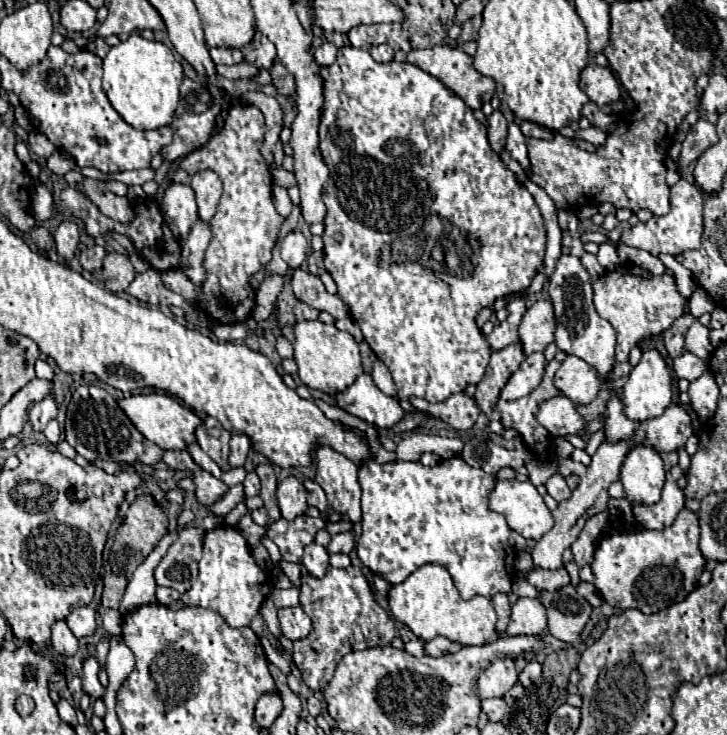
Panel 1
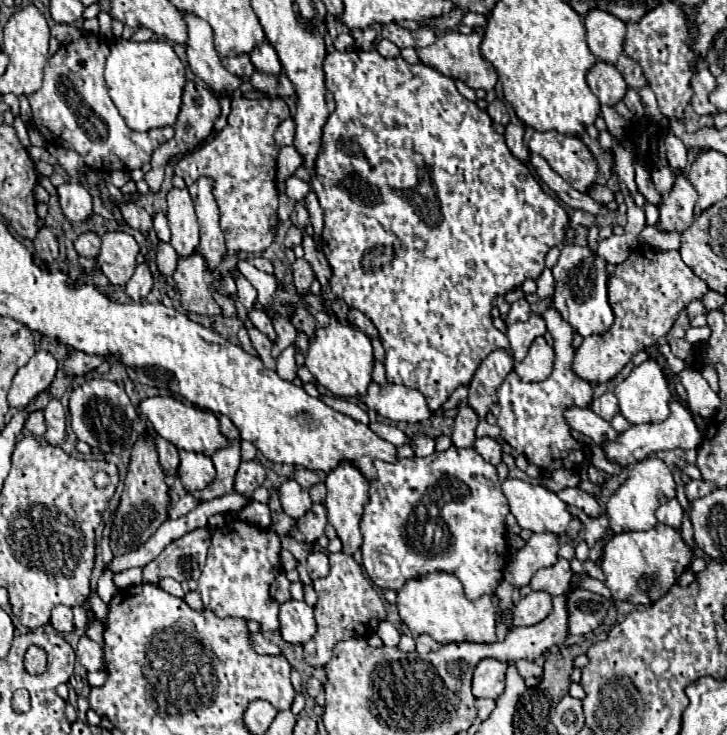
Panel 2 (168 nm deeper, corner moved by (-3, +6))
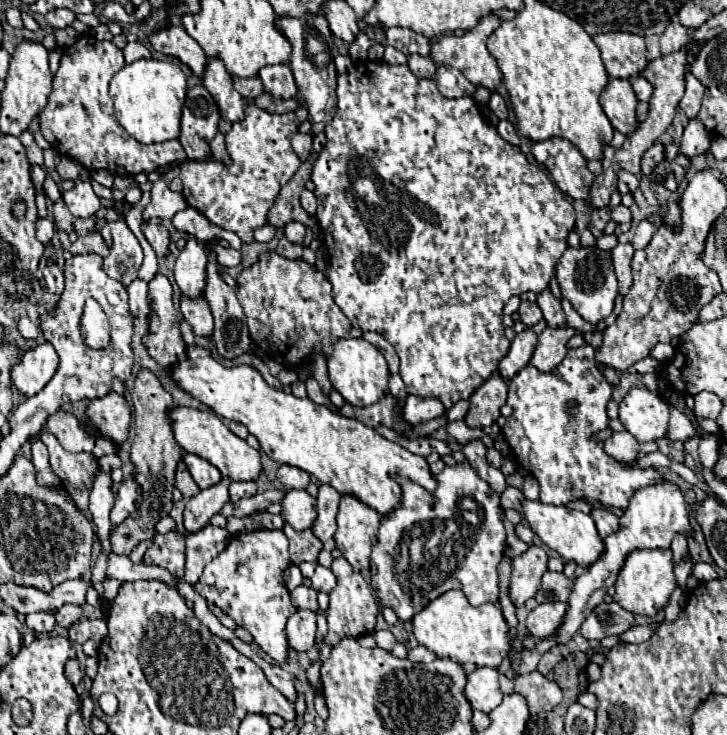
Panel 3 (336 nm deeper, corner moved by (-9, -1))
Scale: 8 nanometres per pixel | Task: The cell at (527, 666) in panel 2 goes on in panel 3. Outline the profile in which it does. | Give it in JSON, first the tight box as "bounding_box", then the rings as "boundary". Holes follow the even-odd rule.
{"bounding_box":[515,671,563,715],"boundary":[[[533,671],[533,673],[525,673],[519,675],[515,679],[515,691],[521,693],[527,703],[529,703],[529,711],[533,715],[537,713],[545,713],[549,709],[553,709],[557,703],[561,703],[563,695],[561,689],[555,681],[545,679],[541,673]]]}

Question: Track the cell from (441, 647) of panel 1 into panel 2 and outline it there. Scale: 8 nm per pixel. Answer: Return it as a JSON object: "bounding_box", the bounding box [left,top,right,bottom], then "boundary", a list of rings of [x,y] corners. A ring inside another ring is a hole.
{"bounding_box":[415,634,441,654],"boundary":[[[421,634],[421,636],[417,636],[415,638],[415,644],[417,644],[417,652],[419,654],[427,654],[427,652],[431,652],[431,650],[439,650],[439,646],[441,644],[437,644],[431,636],[427,636],[427,634]]]}

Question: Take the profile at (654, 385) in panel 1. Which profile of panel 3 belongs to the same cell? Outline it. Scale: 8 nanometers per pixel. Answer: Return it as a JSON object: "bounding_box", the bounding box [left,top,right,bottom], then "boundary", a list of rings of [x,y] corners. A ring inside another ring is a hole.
{"bounding_box":[619,387,669,443],"boundary":[[[631,387],[619,403],[619,419],[625,429],[641,443],[657,441],[667,433],[669,403],[663,401],[659,391]]]}

